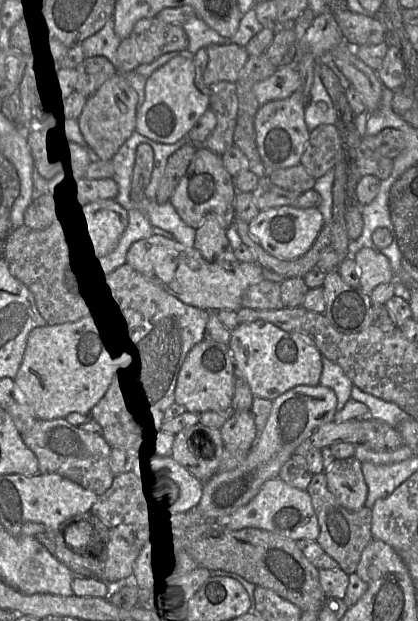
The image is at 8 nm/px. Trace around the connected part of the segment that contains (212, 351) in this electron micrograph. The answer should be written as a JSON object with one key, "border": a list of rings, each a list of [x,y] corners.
{"border":[[[203,339],[186,355],[175,384],[174,400],[186,411],[201,414],[206,411],[227,412],[232,409],[235,389],[235,366],[228,344]]]}

